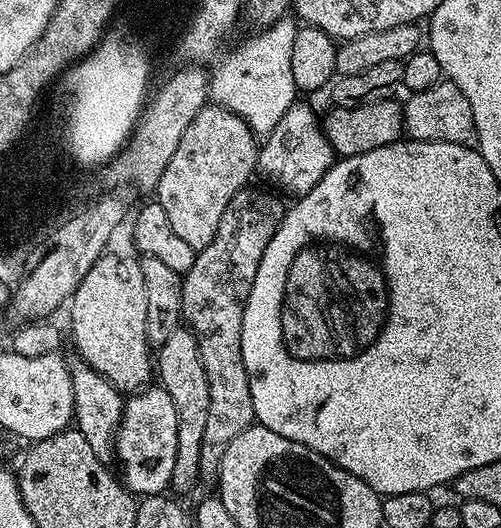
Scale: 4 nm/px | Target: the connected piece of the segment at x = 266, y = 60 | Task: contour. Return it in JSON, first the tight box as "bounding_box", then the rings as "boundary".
{"bounding_box":[210,17,298,136],"boundary":[[[292,17],[279,19],[271,27],[257,30],[237,51],[232,51],[216,68],[210,71],[210,99],[217,107],[230,109],[235,115],[240,115],[246,121],[249,129],[257,136],[270,134],[278,121],[286,114],[286,109],[297,102],[298,92],[294,85],[294,68],[290,60],[294,58],[294,37],[296,36],[297,20]]]}

